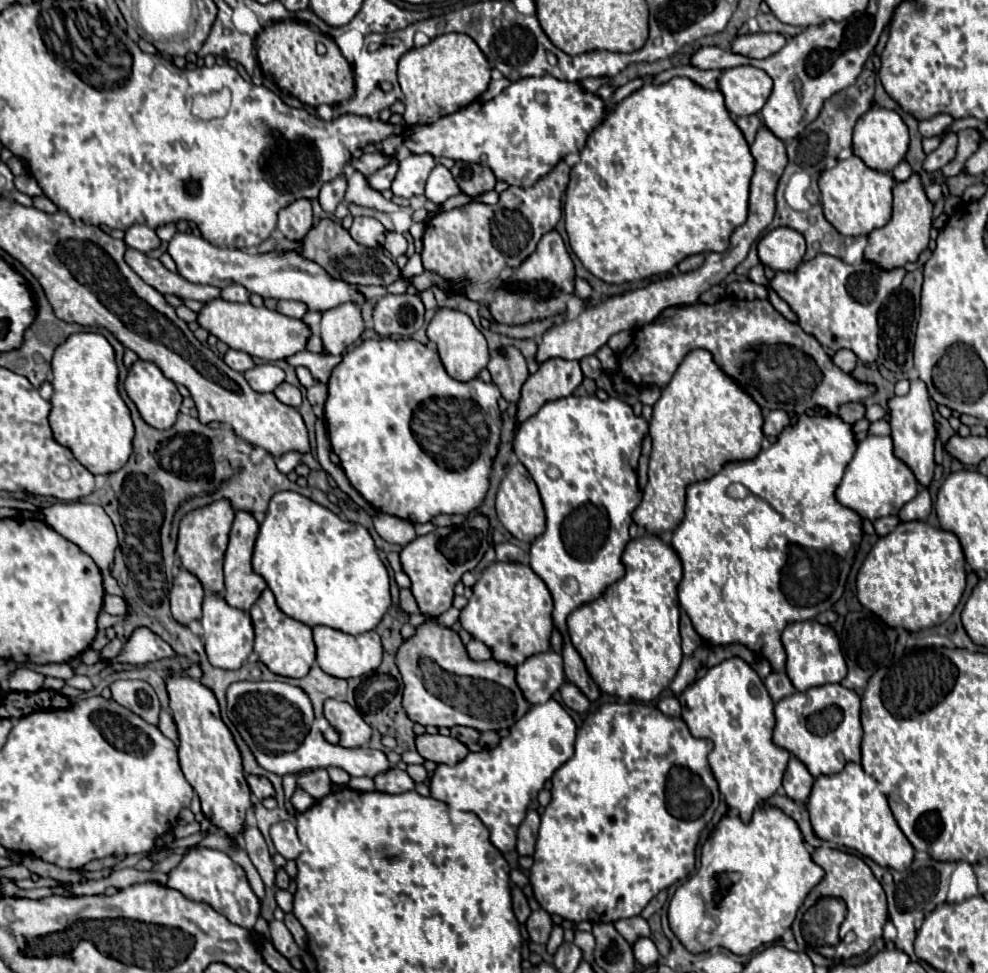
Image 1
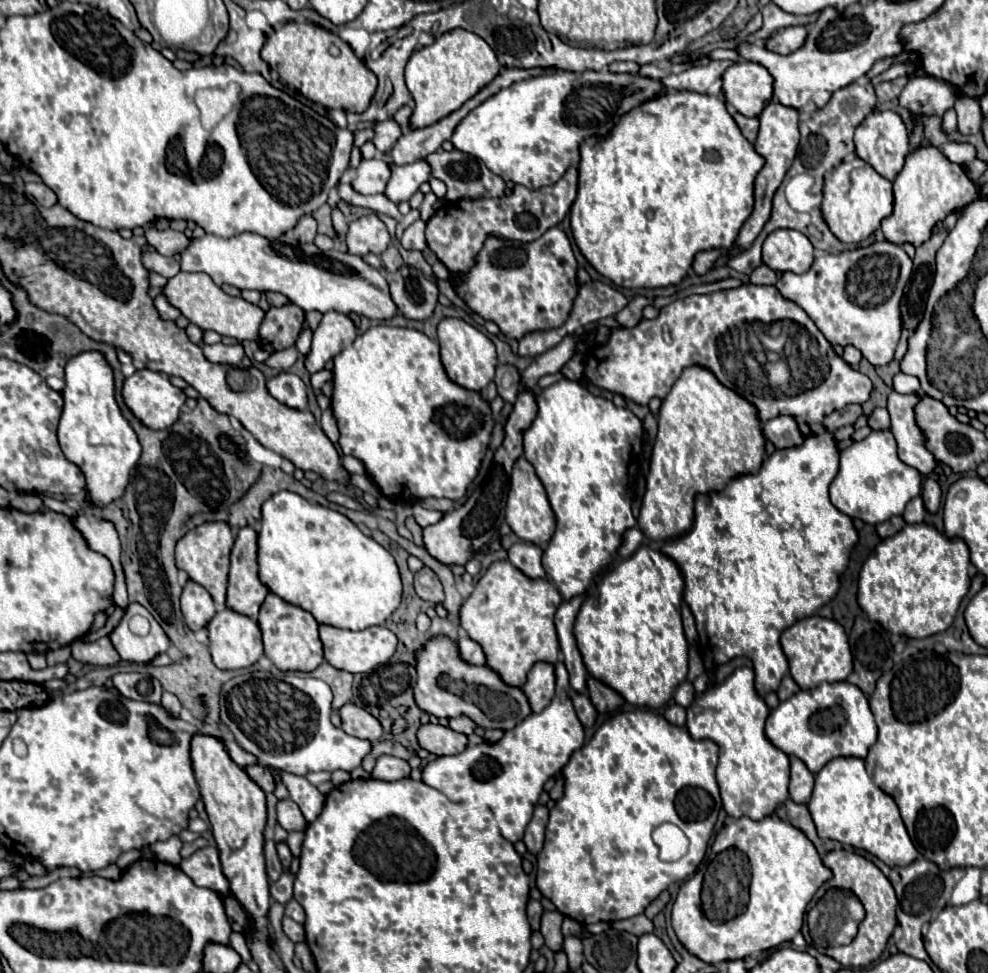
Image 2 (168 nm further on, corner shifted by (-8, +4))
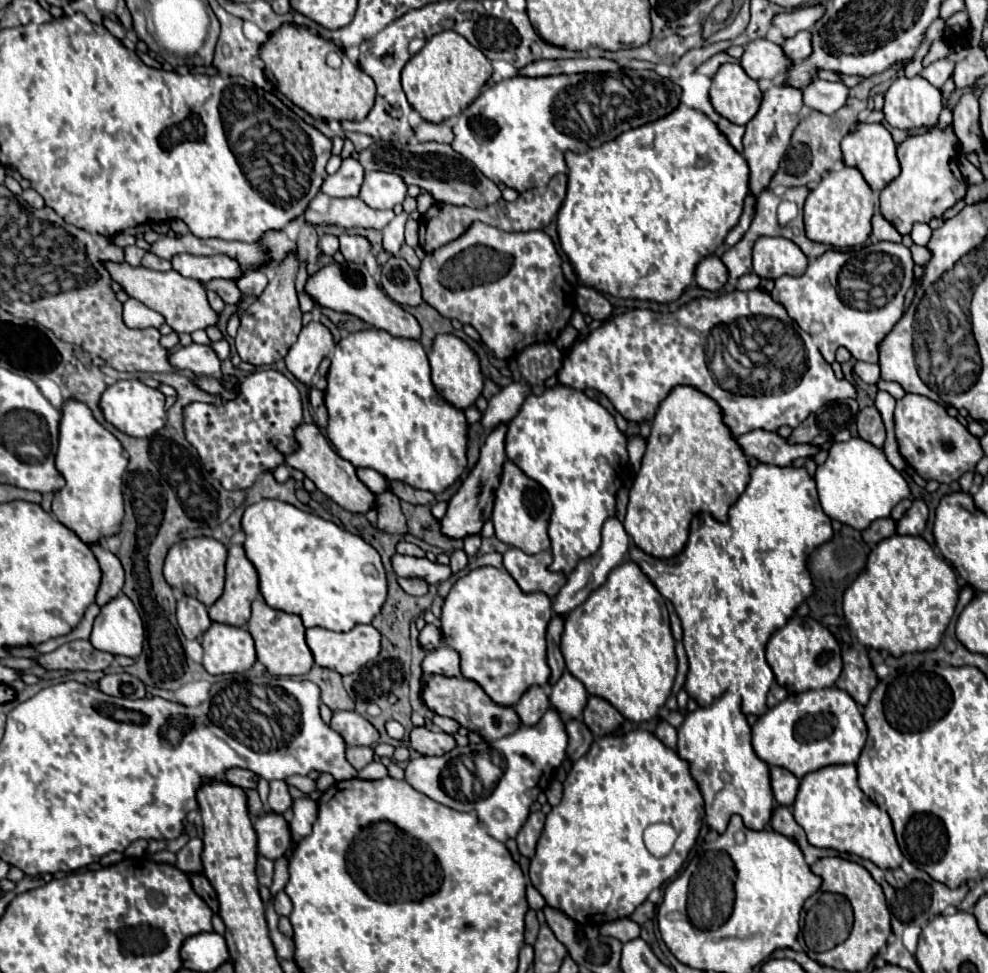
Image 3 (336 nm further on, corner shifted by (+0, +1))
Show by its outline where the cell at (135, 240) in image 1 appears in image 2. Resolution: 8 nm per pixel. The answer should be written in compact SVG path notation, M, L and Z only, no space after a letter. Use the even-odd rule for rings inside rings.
M149 228L149 230L145 230L145 238L163 256L181 254L187 248L187 244L191 244L189 236L185 236L183 232L175 232L175 230Z

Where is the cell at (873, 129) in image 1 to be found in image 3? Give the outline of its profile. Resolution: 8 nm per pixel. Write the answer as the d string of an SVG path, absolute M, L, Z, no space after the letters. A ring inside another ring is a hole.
M859 123L851 133L847 133L847 137L841 143L845 165L857 167L873 191L881 191L889 181L893 181L899 175L899 161L895 149L897 145L891 133L881 123Z

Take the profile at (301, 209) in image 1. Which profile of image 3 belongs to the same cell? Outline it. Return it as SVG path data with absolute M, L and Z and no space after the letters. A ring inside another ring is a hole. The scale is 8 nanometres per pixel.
M287 253L277 267L269 275L269 285L263 291L263 295L241 315L241 325L235 337L235 347L237 353L243 361L253 363L257 367L271 365L281 361L291 345L297 341L297 335L301 331L301 311L299 311L299 301L297 301L297 291L295 291L295 277L299 271L299 259L295 253Z

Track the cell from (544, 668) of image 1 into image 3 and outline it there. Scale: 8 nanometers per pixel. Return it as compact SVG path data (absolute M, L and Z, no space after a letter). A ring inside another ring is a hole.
M529 687L517 701L515 711L519 713L523 725L531 725L543 717L543 711L547 711L547 707L549 707L549 697L543 691L543 687Z

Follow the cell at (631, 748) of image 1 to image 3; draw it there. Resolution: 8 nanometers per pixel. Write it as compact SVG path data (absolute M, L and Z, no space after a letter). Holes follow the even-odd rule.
M643 729L599 737L591 749L571 765L563 783L561 803L553 807L545 819L537 853L529 867L531 885L543 895L549 907L565 913L579 925L599 927L629 917L653 889L659 889L681 871L697 841L703 819L705 805L701 789L691 775L691 765L681 759L675 749L669 749L653 733ZM651 823L669 823L679 833L673 851L663 859L655 859L643 843L643 829Z

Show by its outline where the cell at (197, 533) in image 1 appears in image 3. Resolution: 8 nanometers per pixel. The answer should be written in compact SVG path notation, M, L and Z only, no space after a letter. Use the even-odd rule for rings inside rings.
M191 537L175 543L165 559L163 573L171 587L177 587L185 595L199 599L205 607L211 607L223 593L223 579L225 579L225 557L227 547L213 537Z

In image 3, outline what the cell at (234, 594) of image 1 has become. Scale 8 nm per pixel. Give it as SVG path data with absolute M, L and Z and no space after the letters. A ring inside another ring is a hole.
M231 545L227 555L227 575L223 595L209 609L209 617L217 623L245 627L251 615L251 603L259 593L257 571L247 559L241 545Z

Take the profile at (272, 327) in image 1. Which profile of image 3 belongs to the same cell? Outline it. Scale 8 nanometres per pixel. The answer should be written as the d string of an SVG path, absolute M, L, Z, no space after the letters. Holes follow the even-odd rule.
M111 263L111 267L107 269L111 271L111 277L123 285L129 297L139 299L149 309L161 313L167 325L177 333L193 333L197 329L213 327L219 321L219 313L209 305L205 287L197 279L187 279L173 269L167 273L161 273L161 271L151 271L145 267L131 267L127 263L121 263L121 265Z

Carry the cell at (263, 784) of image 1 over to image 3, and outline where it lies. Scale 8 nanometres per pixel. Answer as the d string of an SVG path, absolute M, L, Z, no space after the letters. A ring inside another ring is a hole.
M235 767L235 769L229 769L229 771L227 771L227 781L229 781L231 785L237 785L237 787L241 787L241 789L247 791L247 789L257 789L259 777L257 777L253 771Z

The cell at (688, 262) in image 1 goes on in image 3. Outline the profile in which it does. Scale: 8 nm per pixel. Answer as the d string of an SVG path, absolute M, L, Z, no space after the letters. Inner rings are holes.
M709 255L697 265L695 281L703 289L717 291L727 283L727 269L723 267L723 263L717 255Z

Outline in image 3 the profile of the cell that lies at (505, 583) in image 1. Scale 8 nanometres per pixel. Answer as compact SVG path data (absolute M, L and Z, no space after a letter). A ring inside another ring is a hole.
M479 567L461 577L449 591L443 603L441 631L443 641L461 655L461 673L467 679L477 681L491 699L499 705L515 705L523 691L533 685L547 685L551 669L547 665L545 633L553 617L551 599L545 593L523 593L515 579L497 567Z

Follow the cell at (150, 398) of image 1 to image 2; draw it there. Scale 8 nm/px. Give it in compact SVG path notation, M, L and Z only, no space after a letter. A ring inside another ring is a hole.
M137 370L133 376L129 376L123 382L123 400L127 404L127 408L133 412L133 416L137 420L141 420L141 424L145 424L151 430L163 430L169 428L177 418L179 418L179 408L185 402L185 394L183 390L175 388L167 376L153 372L153 370Z

